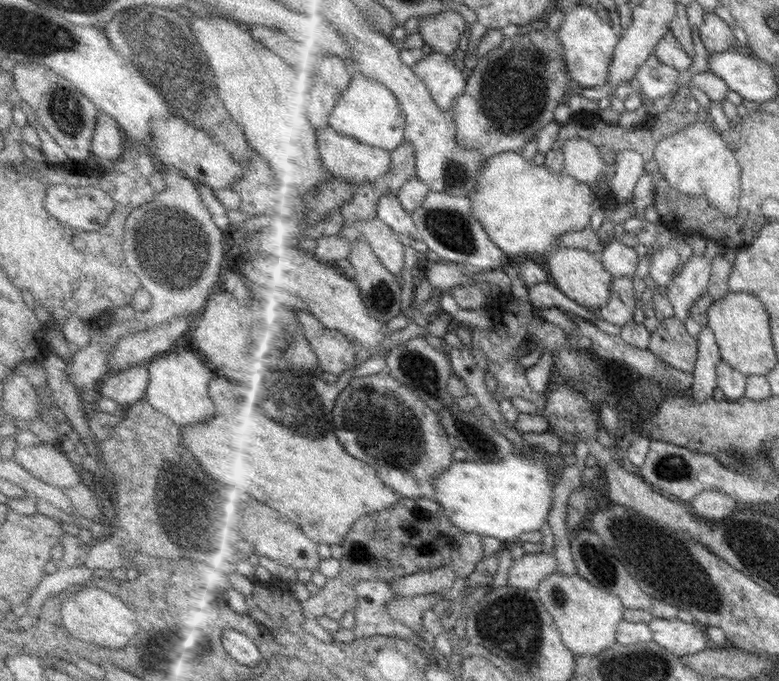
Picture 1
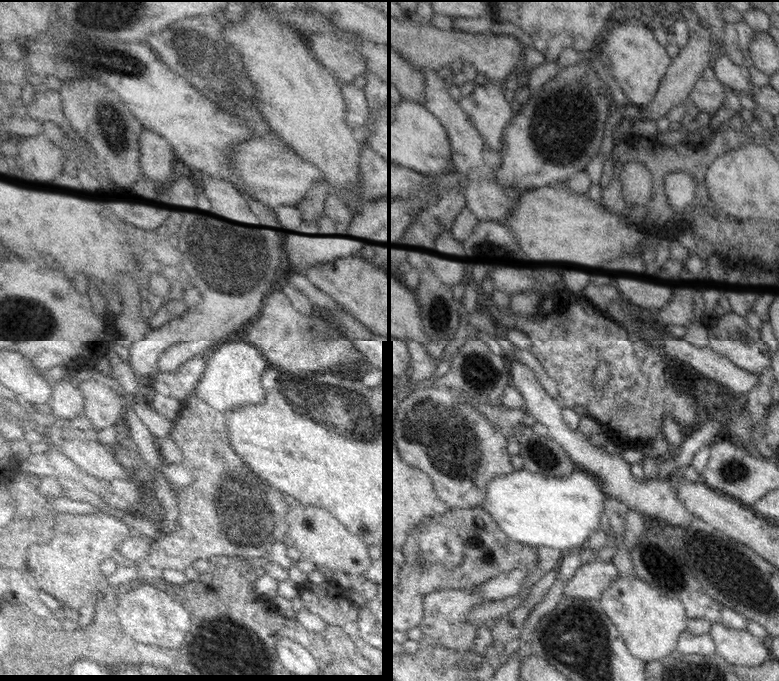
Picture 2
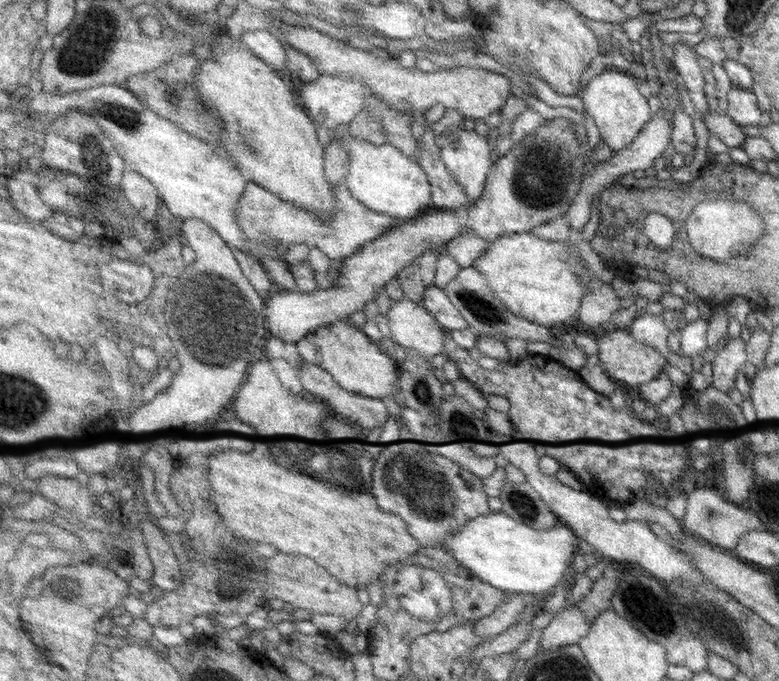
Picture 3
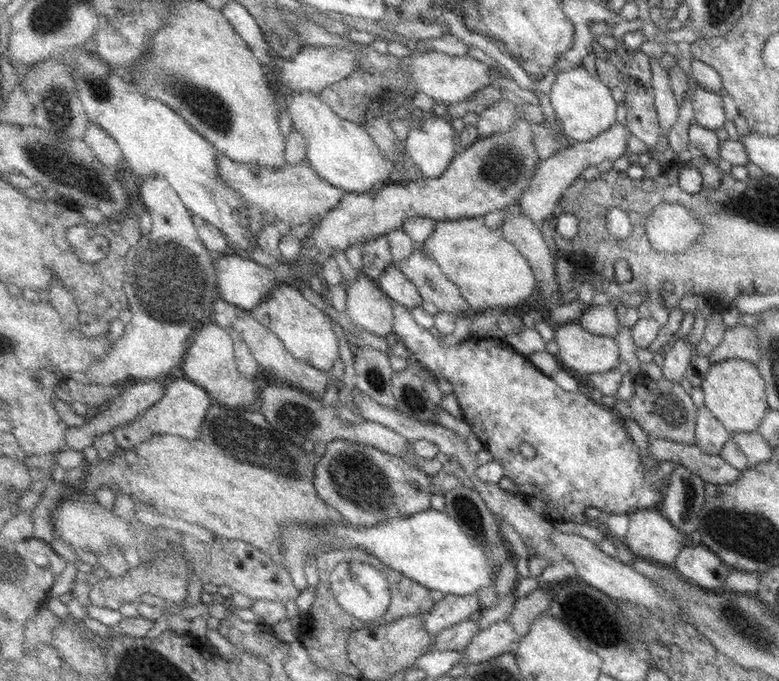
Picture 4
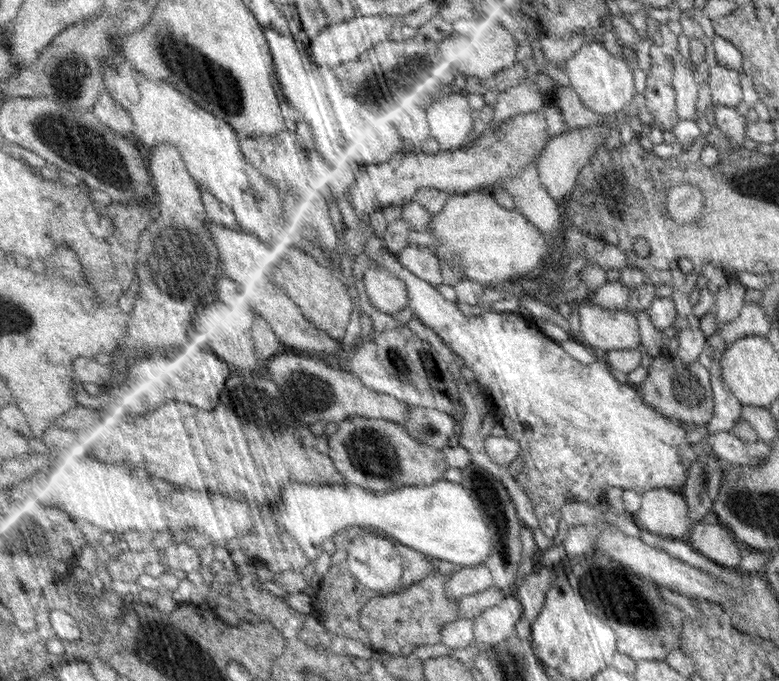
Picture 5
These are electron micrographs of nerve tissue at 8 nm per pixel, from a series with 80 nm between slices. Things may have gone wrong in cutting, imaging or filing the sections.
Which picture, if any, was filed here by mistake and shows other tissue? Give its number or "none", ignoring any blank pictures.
none

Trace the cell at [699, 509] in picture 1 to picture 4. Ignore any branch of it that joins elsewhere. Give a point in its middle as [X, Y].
[698, 565]

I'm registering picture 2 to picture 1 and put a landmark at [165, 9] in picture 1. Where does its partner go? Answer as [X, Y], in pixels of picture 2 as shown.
[215, 25]

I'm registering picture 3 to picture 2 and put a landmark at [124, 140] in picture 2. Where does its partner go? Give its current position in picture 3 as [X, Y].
[110, 184]

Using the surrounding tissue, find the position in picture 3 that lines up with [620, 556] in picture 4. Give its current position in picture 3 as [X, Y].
[680, 541]

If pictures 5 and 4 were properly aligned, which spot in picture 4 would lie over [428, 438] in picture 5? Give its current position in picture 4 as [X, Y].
[413, 465]

